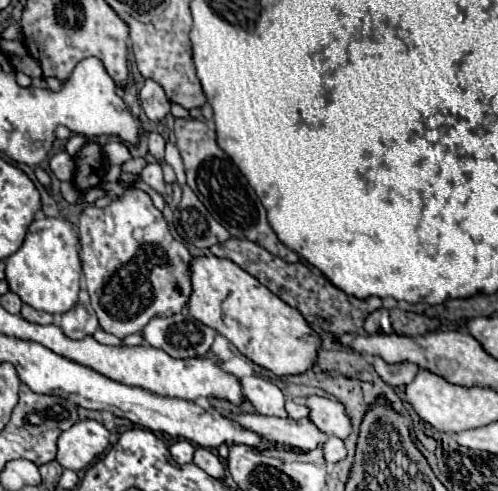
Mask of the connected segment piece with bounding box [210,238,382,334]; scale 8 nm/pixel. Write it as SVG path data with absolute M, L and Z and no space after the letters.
M230 238L218 246L212 246L210 252L218 258L228 258L234 264L238 264L242 270L246 270L248 274L252 274L254 278L258 278L272 294L276 294L280 300L284 300L286 304L290 304L292 308L296 308L304 320L310 326L322 328L330 334L342 334L342 332L358 332L364 324L364 318L374 312L376 308L382 306L380 298L368 298L368 300L358 300L348 296L346 292L342 292L340 288L332 286L324 274L320 270L316 270L314 266L296 262L290 264L274 254L270 254L268 250L264 250L260 244L254 244L250 240L240 240L240 238Z

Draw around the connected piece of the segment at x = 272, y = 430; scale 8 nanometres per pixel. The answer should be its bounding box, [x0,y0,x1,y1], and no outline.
[234,414,328,450]

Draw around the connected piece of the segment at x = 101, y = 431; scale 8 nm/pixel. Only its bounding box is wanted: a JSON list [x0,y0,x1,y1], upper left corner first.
[56,420,110,472]

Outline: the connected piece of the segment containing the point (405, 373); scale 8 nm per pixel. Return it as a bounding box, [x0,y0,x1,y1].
[372,358,418,388]

